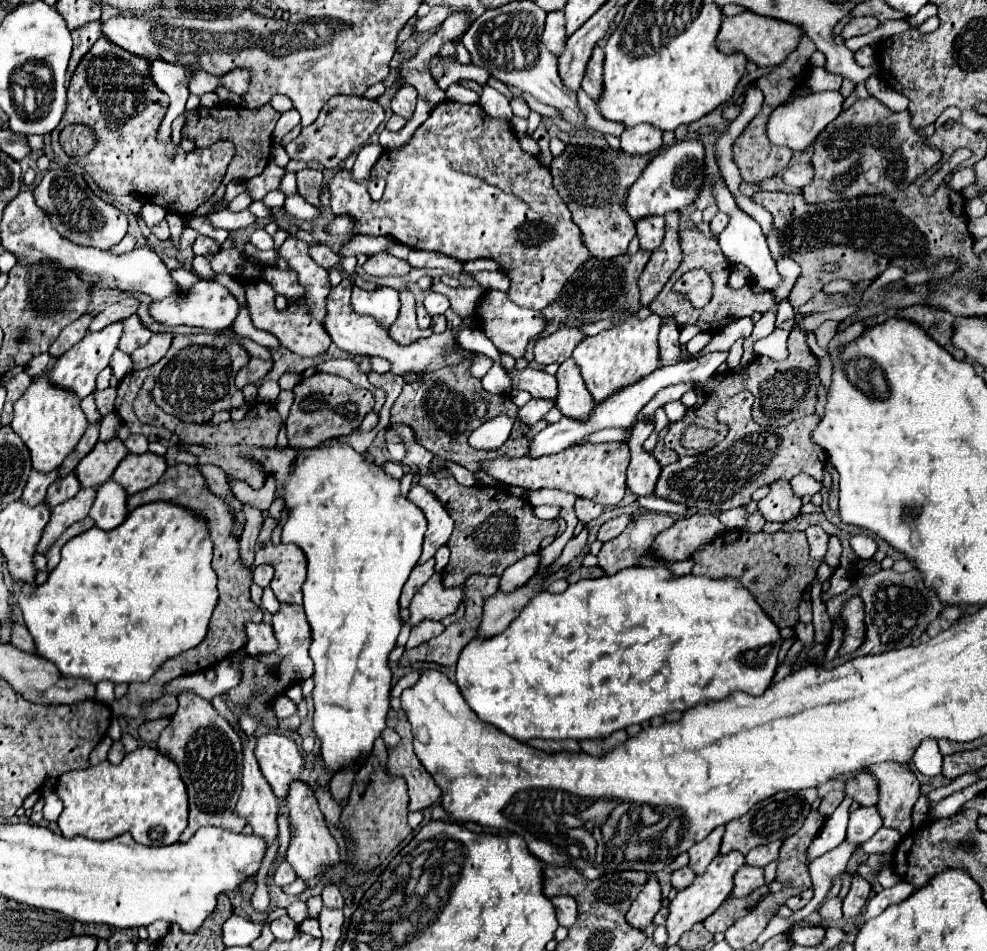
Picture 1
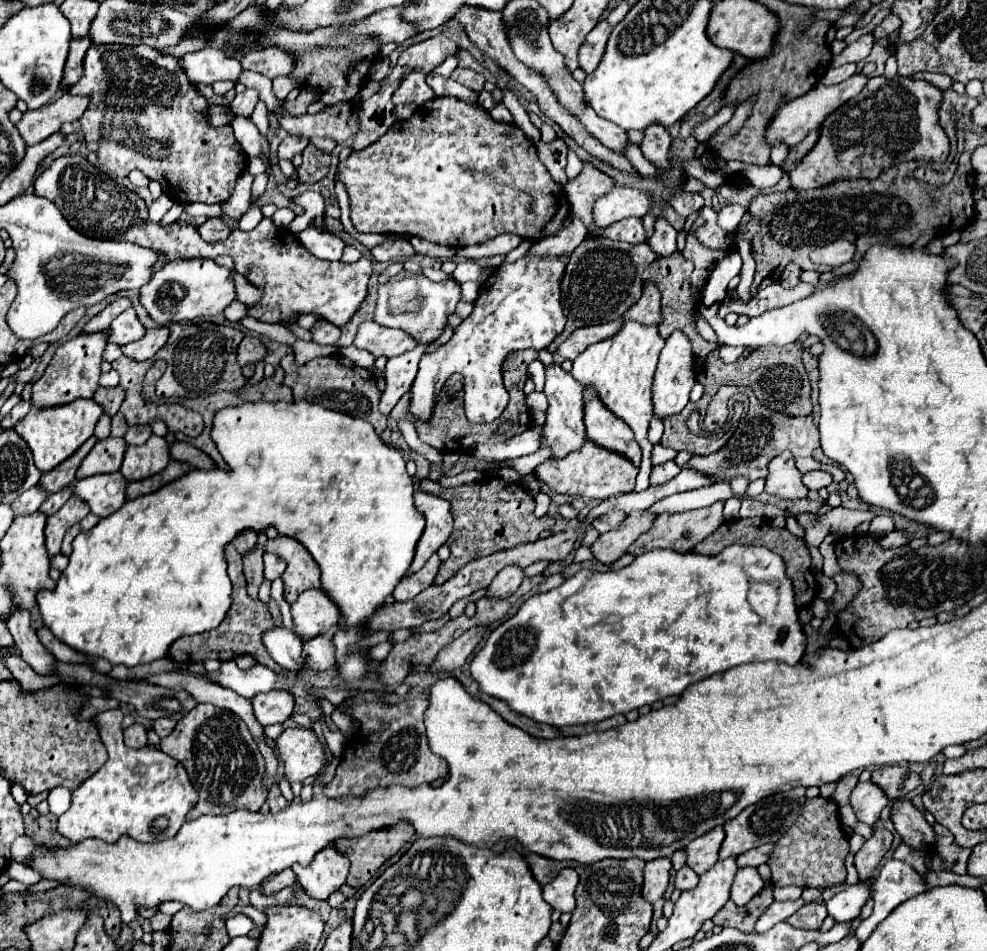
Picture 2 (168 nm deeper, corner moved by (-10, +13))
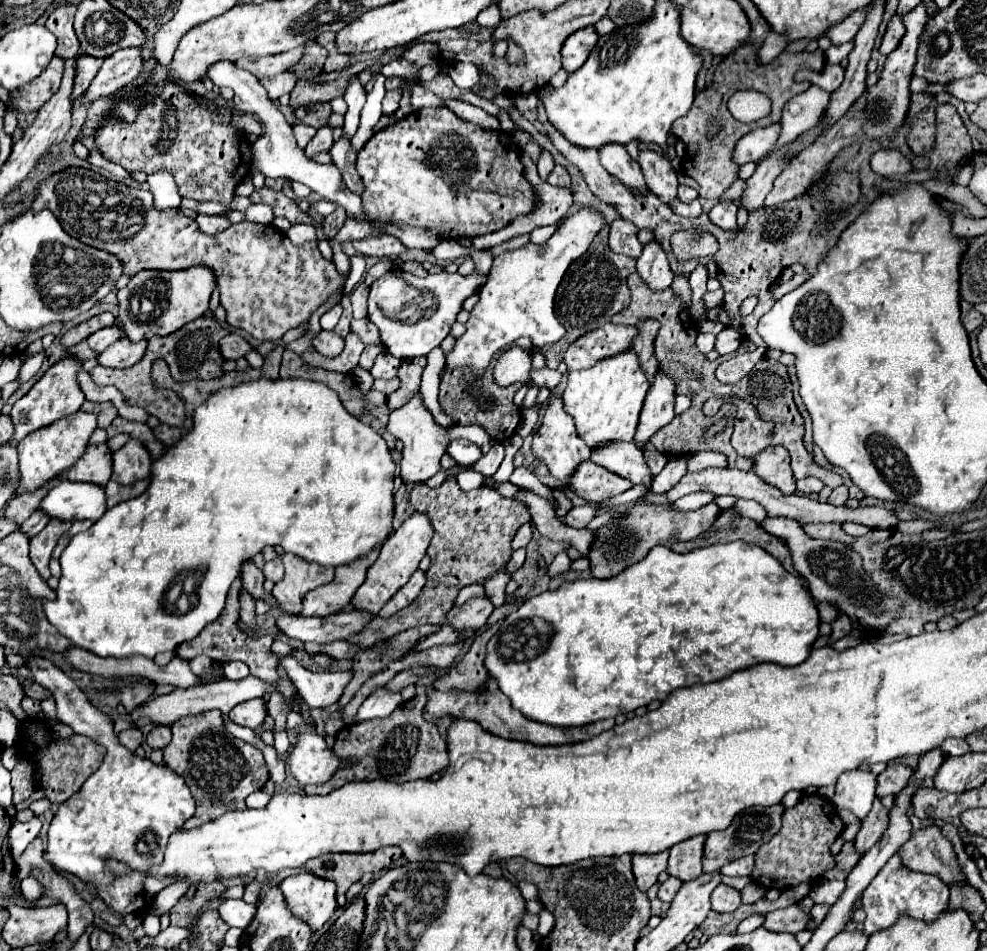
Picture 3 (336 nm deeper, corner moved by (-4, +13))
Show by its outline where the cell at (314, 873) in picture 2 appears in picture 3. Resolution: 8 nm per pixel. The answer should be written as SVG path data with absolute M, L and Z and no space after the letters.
M306 873L284 879L280 883L280 891L284 895L284 901L286 901L288 909L290 909L290 913L294 917L302 919L304 923L308 923L312 933L318 931L334 915L334 911L338 907L336 905L336 887L334 887L334 883L326 883L322 879L312 879L312 875L306 875Z

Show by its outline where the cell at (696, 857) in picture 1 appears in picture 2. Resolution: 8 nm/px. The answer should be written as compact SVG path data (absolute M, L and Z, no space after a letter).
M718 825L712 831L704 833L702 837L694 839L688 843L686 853L688 853L688 865L698 873L706 873L716 861L718 861L718 851L724 841L724 829Z

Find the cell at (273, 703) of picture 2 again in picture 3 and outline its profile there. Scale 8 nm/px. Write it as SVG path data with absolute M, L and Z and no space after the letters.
M250 699L246 703L238 703L230 713L228 713L230 721L234 721L236 725L242 725L242 727L250 727L250 729L256 729L262 725L264 717L266 717L266 709L264 709L264 703L262 699Z

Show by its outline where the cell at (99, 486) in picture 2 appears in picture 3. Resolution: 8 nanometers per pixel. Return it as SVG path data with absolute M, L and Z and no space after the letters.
M64 479L46 493L40 501L40 511L60 521L98 521L106 511L106 495L104 489L94 487L94 483L86 485Z

